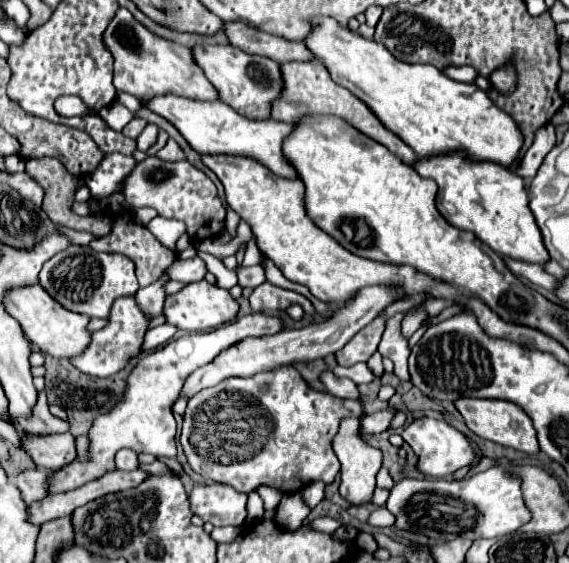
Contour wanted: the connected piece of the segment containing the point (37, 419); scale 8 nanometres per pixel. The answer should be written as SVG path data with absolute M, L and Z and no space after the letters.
M43 390L37 392L37 402L35 402L31 414L19 416L17 422L27 434L61 434L61 432L69 430L67 422L51 416Z

